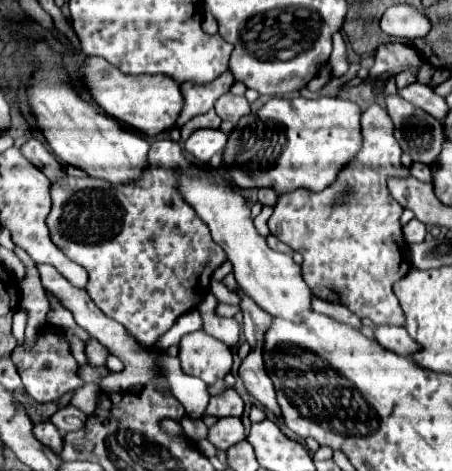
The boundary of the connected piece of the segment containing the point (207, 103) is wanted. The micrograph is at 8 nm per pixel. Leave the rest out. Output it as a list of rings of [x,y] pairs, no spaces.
[[[225,71],[219,79],[213,83],[197,85],[197,83],[181,83],[181,93],[183,93],[183,109],[175,121],[175,127],[183,127],[189,119],[195,115],[201,115],[213,107],[213,103],[231,89],[233,85],[233,75],[231,71]]]

